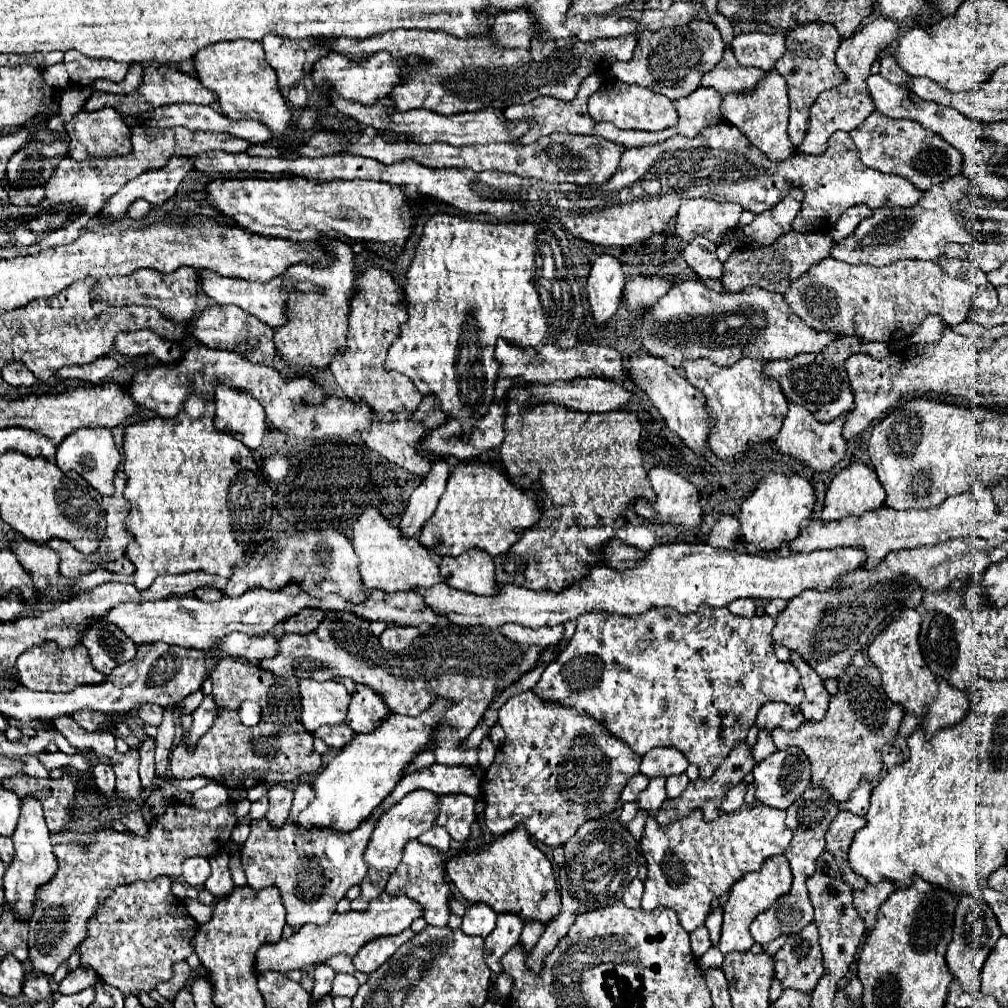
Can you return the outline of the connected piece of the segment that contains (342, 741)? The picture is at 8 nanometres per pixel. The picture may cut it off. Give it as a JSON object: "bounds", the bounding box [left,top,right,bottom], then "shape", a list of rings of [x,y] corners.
{"bounds":[314,724,354,750],"shape":[[[342,724],[342,726],[326,726],[326,728],[320,728],[314,736],[322,738],[330,748],[340,750],[340,748],[344,748],[346,744],[352,742],[354,732],[352,732],[346,724]]]}

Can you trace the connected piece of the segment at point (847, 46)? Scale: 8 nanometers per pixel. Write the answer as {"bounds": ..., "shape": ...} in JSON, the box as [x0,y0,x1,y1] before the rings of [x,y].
{"bounds":[798,18,898,154],"shape":[[[876,18],[868,26],[862,26],[852,38],[842,40],[838,52],[836,52],[836,64],[846,74],[846,82],[840,84],[840,90],[828,90],[818,96],[810,110],[810,128],[806,134],[806,140],[802,146],[798,146],[800,154],[820,154],[826,150],[828,138],[838,130],[854,130],[860,126],[874,110],[874,104],[870,100],[870,92],[866,88],[866,78],[870,76],[870,66],[878,60],[878,54],[888,48],[898,38],[898,26],[896,22],[888,18]]]}

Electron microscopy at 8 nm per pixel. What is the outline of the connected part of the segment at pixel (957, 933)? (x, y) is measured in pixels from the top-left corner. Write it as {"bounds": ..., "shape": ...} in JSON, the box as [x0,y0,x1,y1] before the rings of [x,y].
{"bounds":[946,896,1000,996],"shape":[[[962,896],[958,902],[956,916],[954,916],[954,936],[952,936],[952,942],[948,944],[946,966],[948,966],[950,974],[962,984],[962,988],[972,996],[980,994],[982,966],[984,966],[988,954],[992,952],[994,944],[998,942],[998,938],[1000,938],[998,922],[994,920],[990,906],[980,896]]]}

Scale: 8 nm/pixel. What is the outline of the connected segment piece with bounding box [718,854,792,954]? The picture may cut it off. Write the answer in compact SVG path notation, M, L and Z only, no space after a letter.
M784 854L780 856L770 856L760 870L750 872L746 876L742 876L730 890L730 898L724 906L724 924L722 924L722 938L720 938L720 950L722 954L728 952L748 952L754 944L754 938L750 934L750 924L752 920L764 912L766 908L770 908L780 896L788 894L792 886L792 870L788 864L788 858Z

